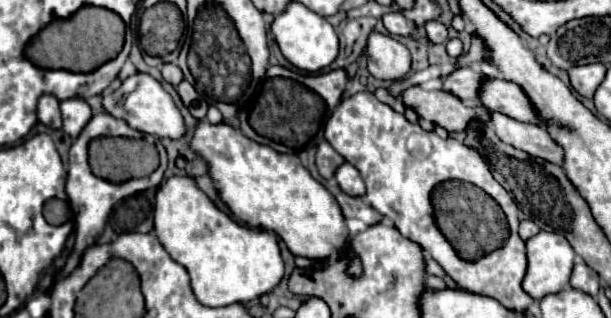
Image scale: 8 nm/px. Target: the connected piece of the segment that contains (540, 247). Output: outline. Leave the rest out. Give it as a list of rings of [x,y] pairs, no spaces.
[[[540,231],[538,235],[534,235],[532,239],[526,241],[526,249],[528,249],[528,273],[522,281],[524,291],[530,297],[534,297],[536,301],[540,301],[542,297],[546,297],[550,293],[562,291],[568,285],[570,273],[574,267],[574,249],[570,247],[568,239],[558,233]]]

